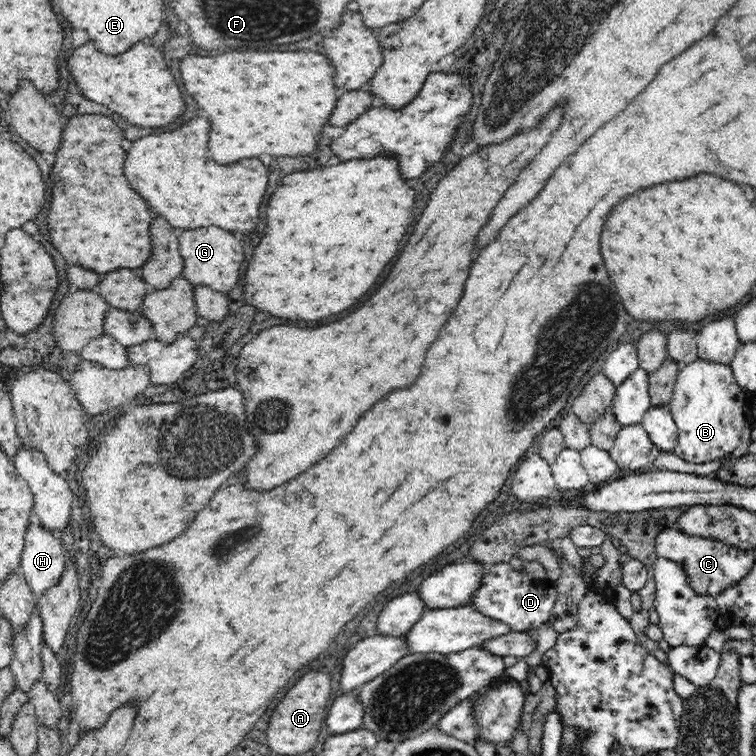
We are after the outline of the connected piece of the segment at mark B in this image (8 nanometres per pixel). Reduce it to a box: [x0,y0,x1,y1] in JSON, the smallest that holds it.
[669,359,753,464]

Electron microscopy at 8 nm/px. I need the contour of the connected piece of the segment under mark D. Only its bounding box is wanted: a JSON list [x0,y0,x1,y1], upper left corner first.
[468,564,557,631]

